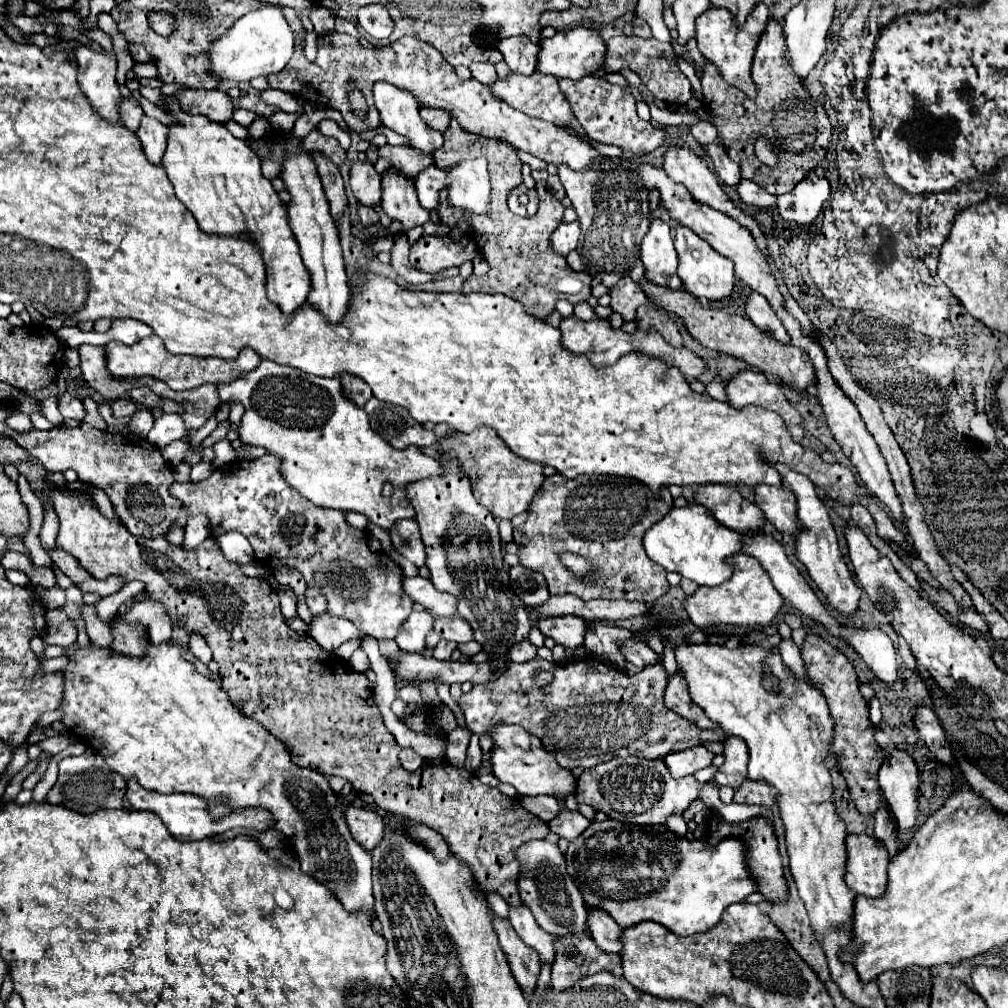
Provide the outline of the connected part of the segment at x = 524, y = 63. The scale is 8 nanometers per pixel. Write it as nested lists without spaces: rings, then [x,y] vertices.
[[[510,36],[500,40],[498,50],[504,56],[508,68],[516,74],[532,74],[534,72],[534,56],[538,52],[538,44],[528,36]]]

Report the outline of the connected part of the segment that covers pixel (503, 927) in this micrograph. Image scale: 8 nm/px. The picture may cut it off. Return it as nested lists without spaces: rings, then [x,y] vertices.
[[[494,916],[494,930],[498,934],[500,948],[504,950],[506,958],[510,962],[510,968],[512,968],[512,974],[514,974],[518,986],[522,988],[524,994],[532,994],[536,988],[540,968],[542,968],[538,952],[534,948],[526,946],[518,938],[518,934],[514,932],[514,928],[510,926],[508,920]]]

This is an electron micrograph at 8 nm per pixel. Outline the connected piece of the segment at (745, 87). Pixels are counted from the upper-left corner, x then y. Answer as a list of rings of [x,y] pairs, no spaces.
[[[758,4],[750,12],[746,22],[742,26],[736,26],[736,24],[728,24],[726,8],[710,6],[696,20],[698,50],[704,54],[704,58],[708,62],[712,62],[720,70],[720,74],[724,76],[724,80],[728,84],[740,88],[748,98],[754,98],[754,94],[756,94],[756,88],[754,88],[754,84],[750,80],[750,66],[752,66],[752,58],[754,58],[754,48],[758,44],[758,36],[762,34],[762,28],[766,28],[766,16],[768,16],[766,4]]]

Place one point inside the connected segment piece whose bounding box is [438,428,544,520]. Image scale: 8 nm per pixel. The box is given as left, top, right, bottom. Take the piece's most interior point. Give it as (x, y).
(505, 485)

